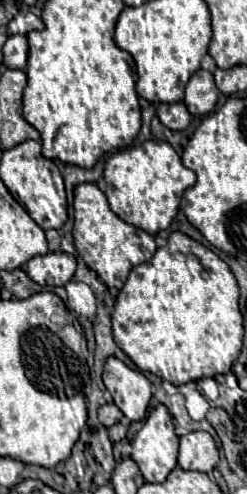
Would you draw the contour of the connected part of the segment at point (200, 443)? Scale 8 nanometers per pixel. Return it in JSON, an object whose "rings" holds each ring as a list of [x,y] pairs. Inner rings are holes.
{"rings":[[[191,431],[181,437],[177,465],[187,471],[213,473],[219,461],[217,445],[207,431]]]}

